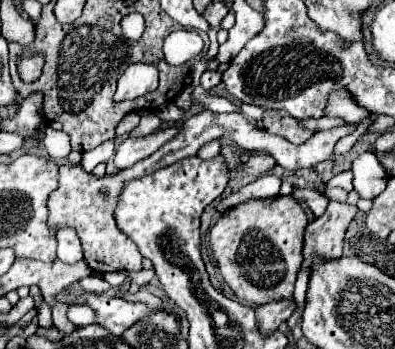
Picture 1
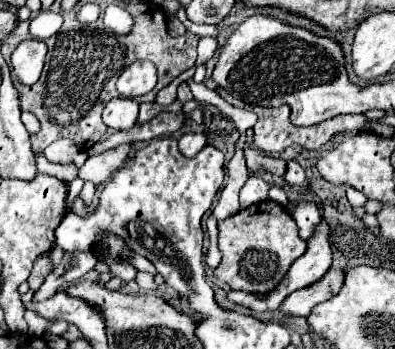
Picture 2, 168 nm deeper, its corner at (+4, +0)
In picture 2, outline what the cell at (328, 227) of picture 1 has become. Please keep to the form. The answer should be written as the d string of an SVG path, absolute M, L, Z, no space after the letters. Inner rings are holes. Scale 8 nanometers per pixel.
M321 222L321 224L317 226L315 236L307 242L307 252L305 252L299 260L293 262L293 266L291 266L289 272L285 274L285 278L277 284L277 288L275 288L273 292L269 292L269 296L253 296L253 294L249 294L249 292L229 290L229 292L227 292L227 298L229 298L231 302L235 302L235 304L239 304L239 306L245 306L245 308L251 308L251 310L255 310L255 312L277 310L279 304L281 304L291 292L301 290L301 288L305 288L305 286L311 286L313 282L317 282L317 280L329 270L329 266L331 266L331 248L329 248L329 242L327 242L327 232L329 232L327 222Z

